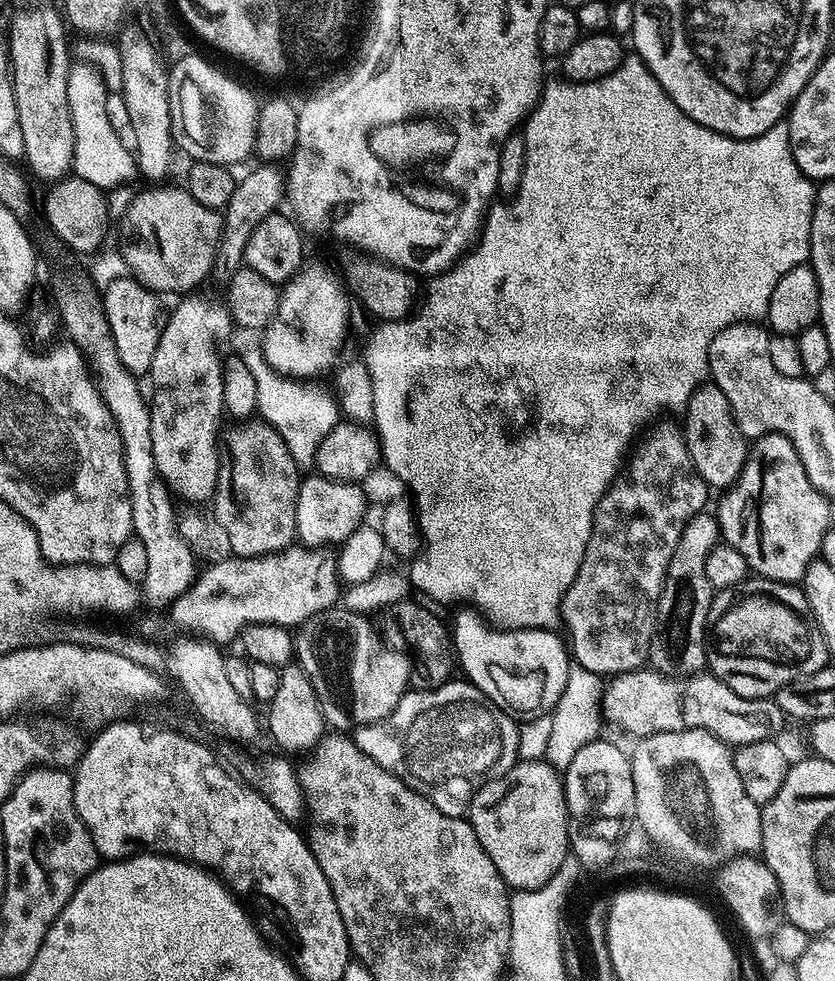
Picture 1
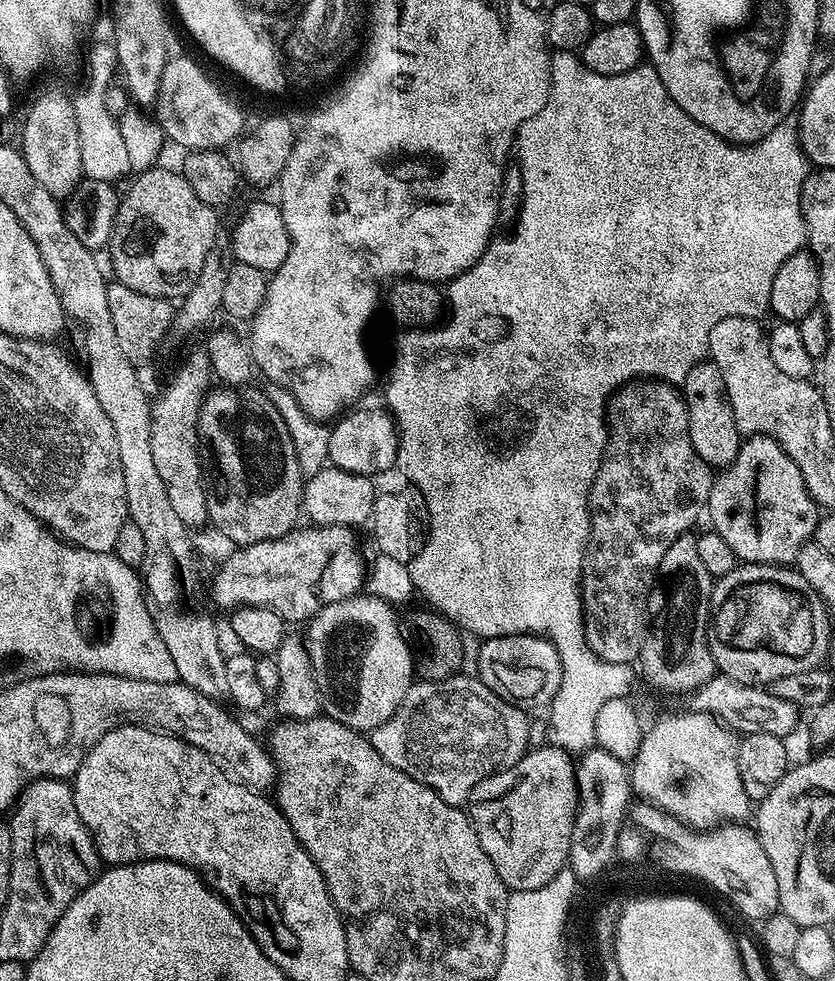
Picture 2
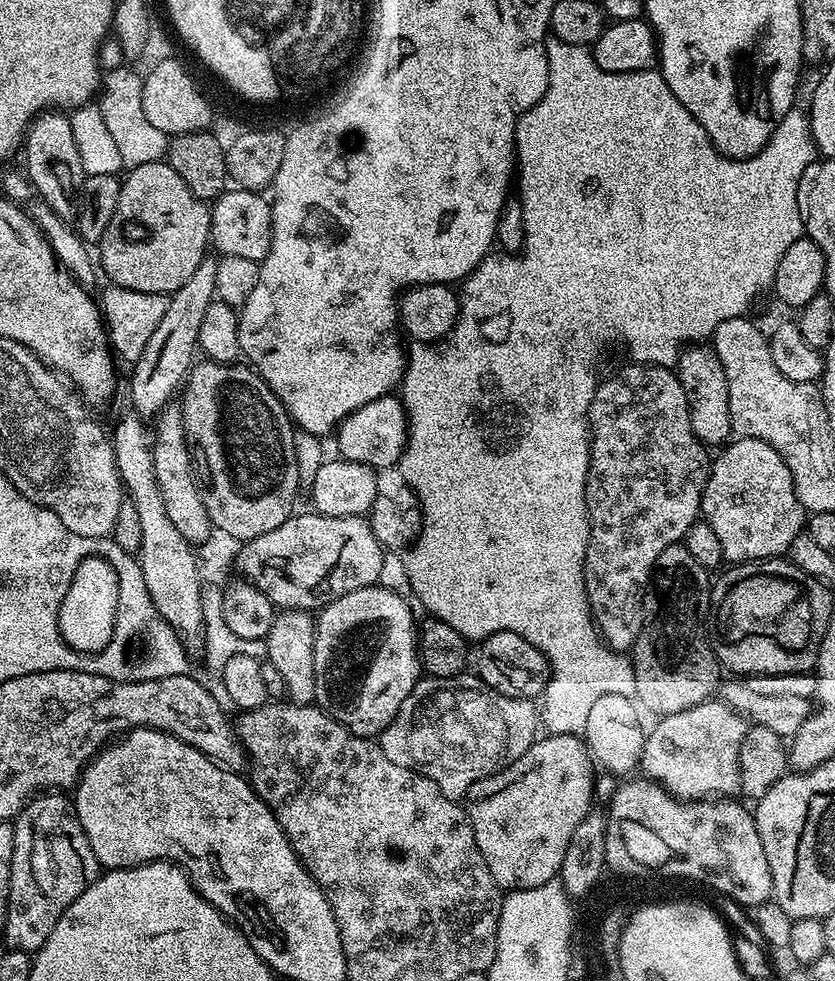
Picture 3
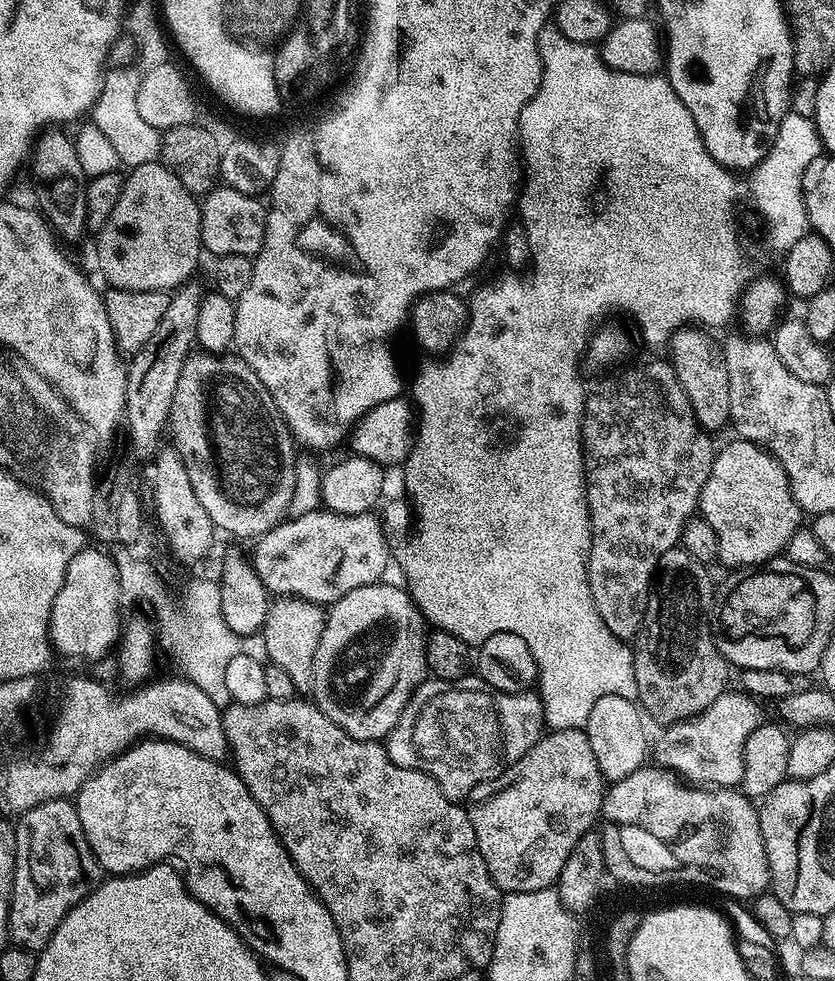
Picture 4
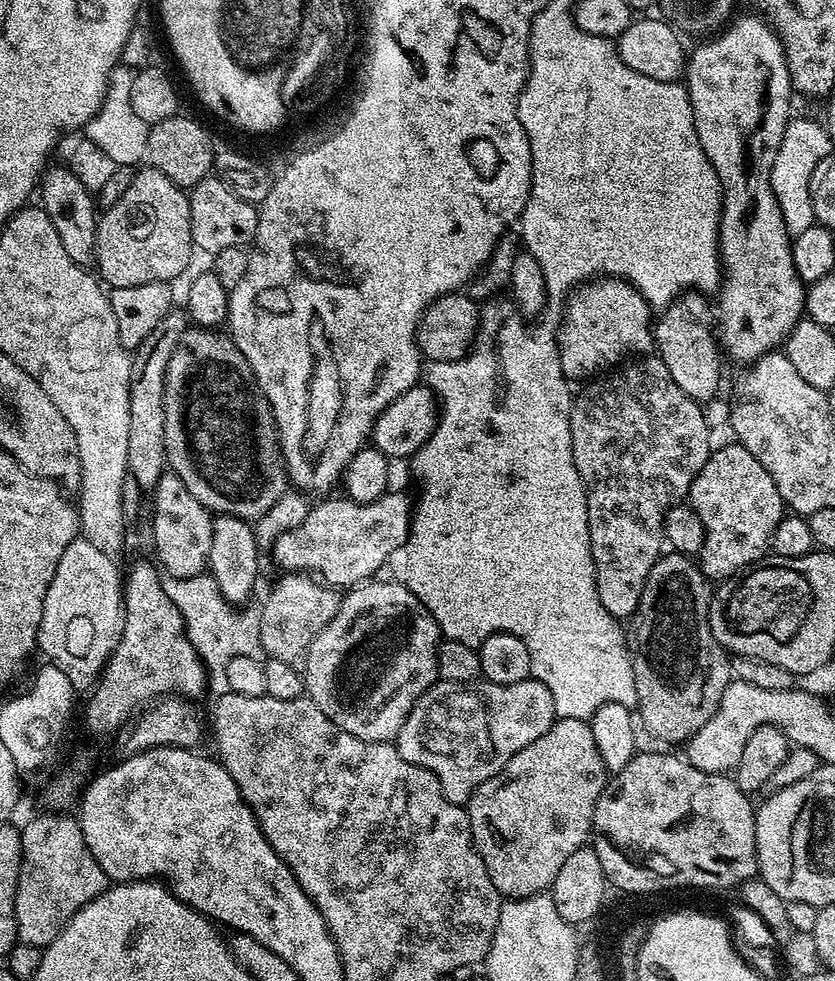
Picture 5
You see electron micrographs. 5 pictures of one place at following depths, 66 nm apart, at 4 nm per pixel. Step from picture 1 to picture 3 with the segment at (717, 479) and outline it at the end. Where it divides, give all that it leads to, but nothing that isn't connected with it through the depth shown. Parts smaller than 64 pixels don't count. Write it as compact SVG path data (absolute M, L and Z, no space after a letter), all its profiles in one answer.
M696 342L685 347L674 371L686 390L686 402L690 406L690 426L694 434L705 446L723 446L733 435L730 422L730 390L726 382L726 370L718 358L716 349L704 342Z

